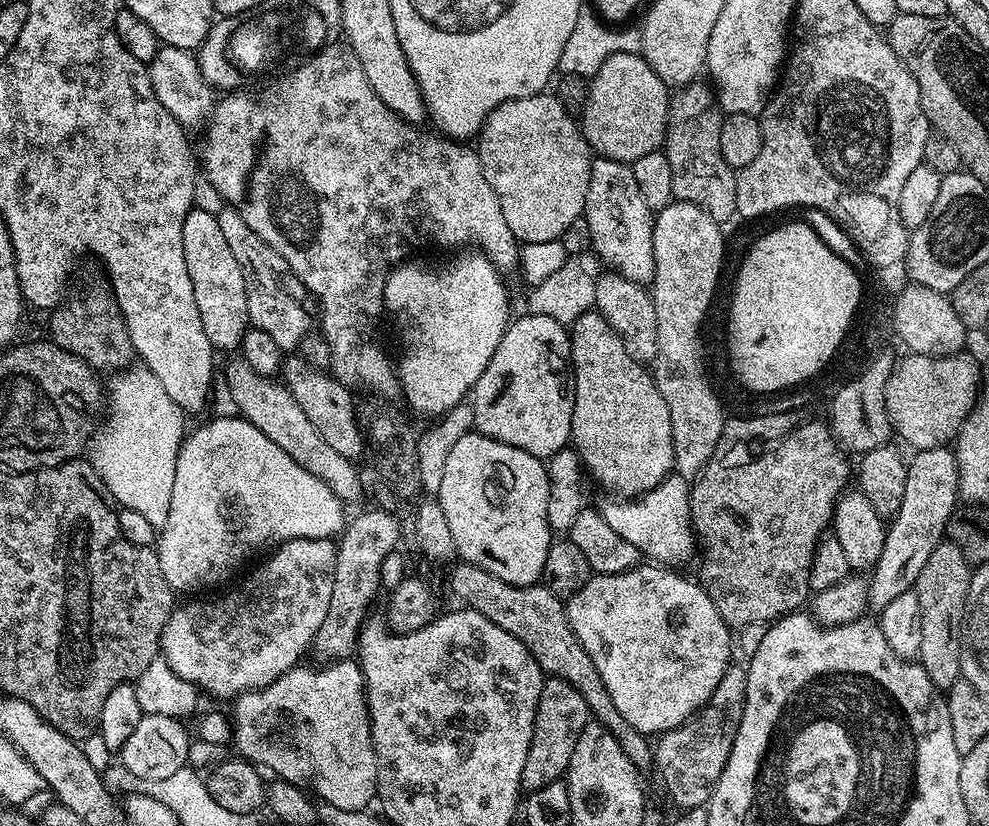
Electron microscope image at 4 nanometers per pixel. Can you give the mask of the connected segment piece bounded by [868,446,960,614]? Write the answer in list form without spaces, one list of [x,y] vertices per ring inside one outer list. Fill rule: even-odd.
[[[951,447],[926,448],[907,461],[906,494],[902,506],[891,517],[884,534],[884,549],[871,569],[868,583],[868,608],[880,613],[898,594],[913,591],[922,566],[945,539],[948,519],[958,507],[960,463]],[[872,575],[872,576],[871,576]]]

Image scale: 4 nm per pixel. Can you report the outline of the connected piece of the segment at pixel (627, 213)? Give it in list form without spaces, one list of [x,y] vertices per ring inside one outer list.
[[[596,158],[592,161],[590,170],[590,186],[586,190],[584,215],[582,217],[590,225],[591,251],[600,255],[600,260],[613,273],[632,279],[643,286],[651,285],[654,274],[654,250],[652,249],[652,221],[654,214],[650,206],[642,199],[638,191],[638,182],[634,182],[631,167],[622,160],[605,160]]]

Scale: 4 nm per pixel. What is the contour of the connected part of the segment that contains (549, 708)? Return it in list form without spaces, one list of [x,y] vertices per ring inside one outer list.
[[[548,676],[540,691],[530,748],[526,750],[526,764],[522,766],[520,787],[525,793],[538,790],[567,773],[570,754],[574,754],[574,746],[589,722],[586,698],[582,698],[580,691],[562,678]]]

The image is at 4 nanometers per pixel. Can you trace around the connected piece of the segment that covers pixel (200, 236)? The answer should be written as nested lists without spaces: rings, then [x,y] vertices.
[[[193,207],[186,214],[186,222],[182,222],[182,254],[186,254],[186,270],[190,274],[190,286],[194,286],[194,303],[198,306],[198,318],[202,318],[202,330],[206,330],[206,338],[210,338],[213,349],[217,353],[232,352],[239,349],[248,331],[248,311],[246,310],[246,290],[244,275],[238,266],[238,258],[234,258],[226,237],[222,235],[222,226],[218,226],[218,215],[201,208]]]

